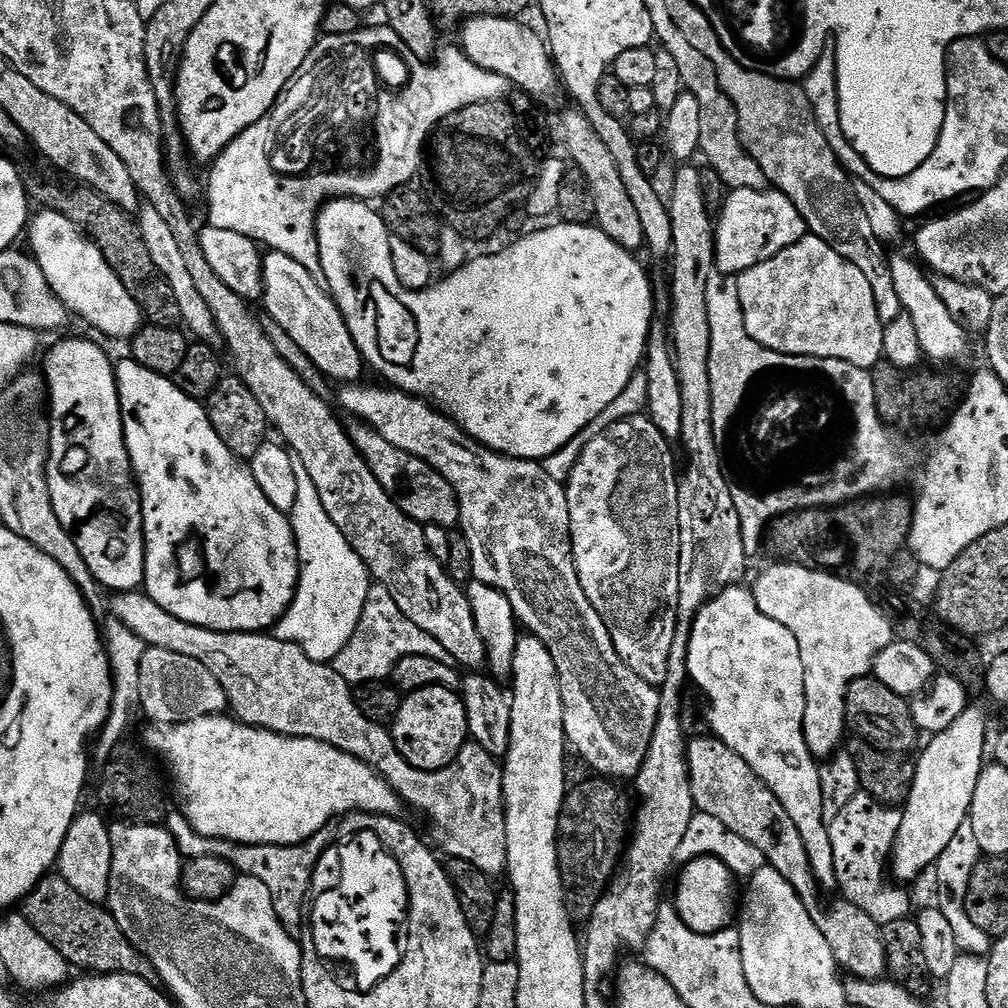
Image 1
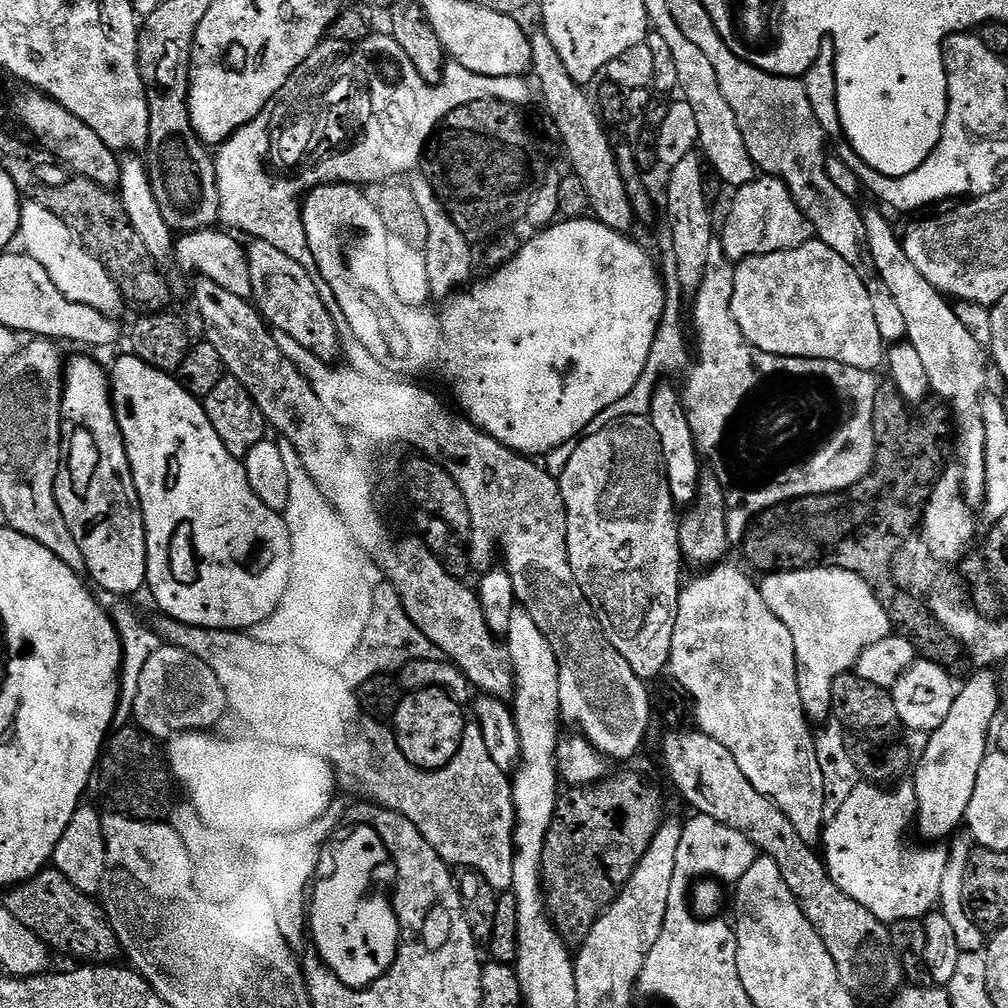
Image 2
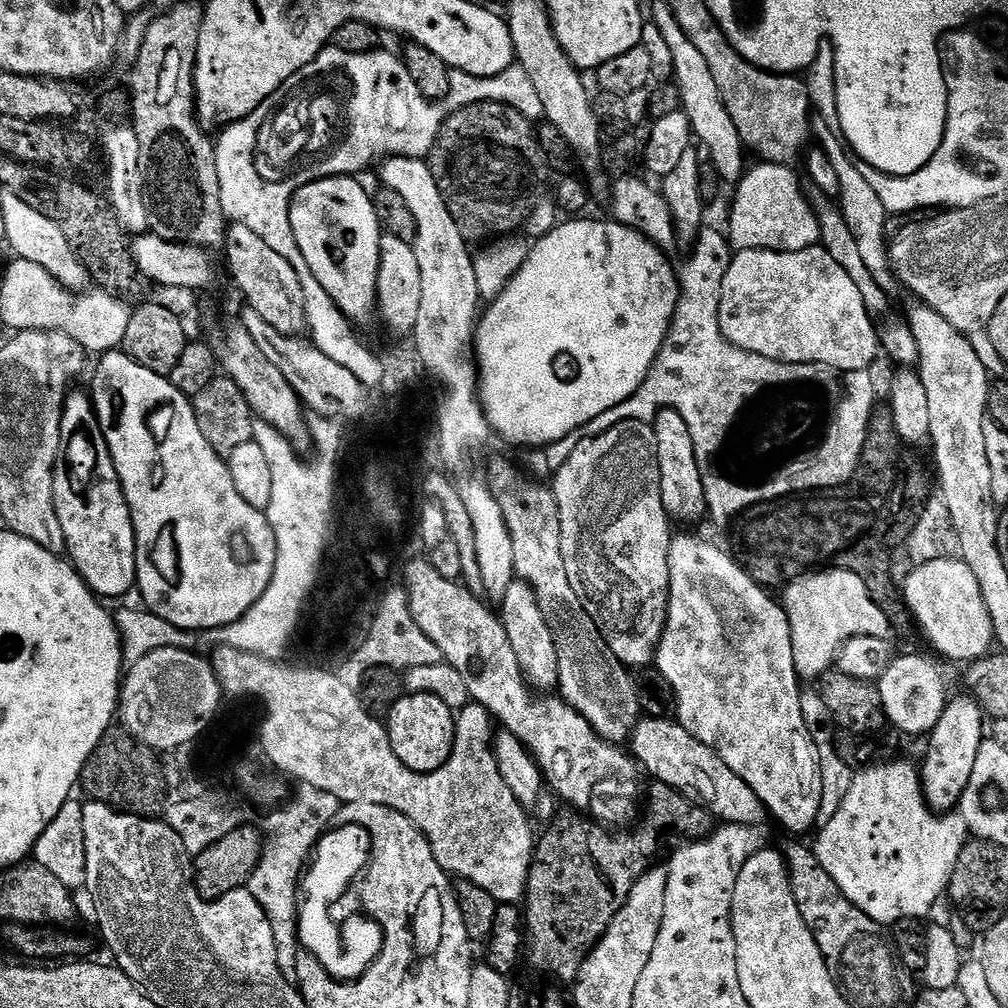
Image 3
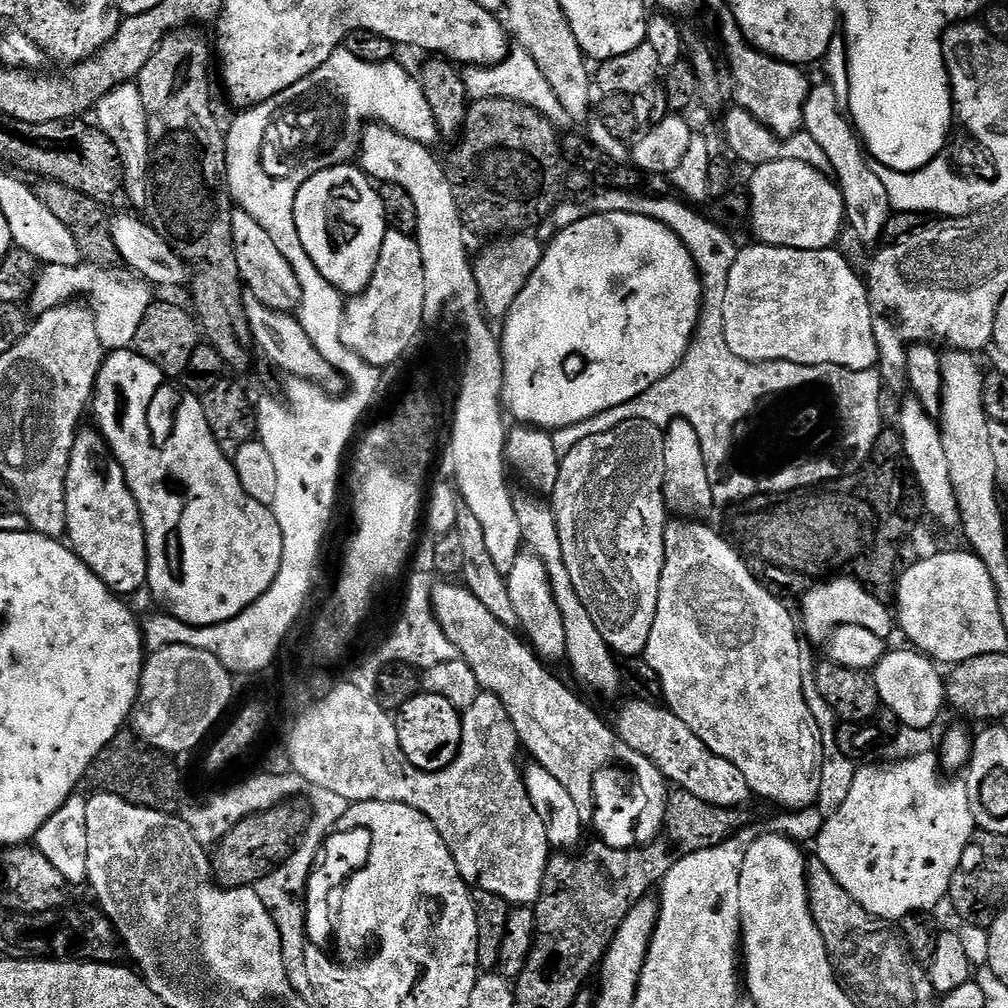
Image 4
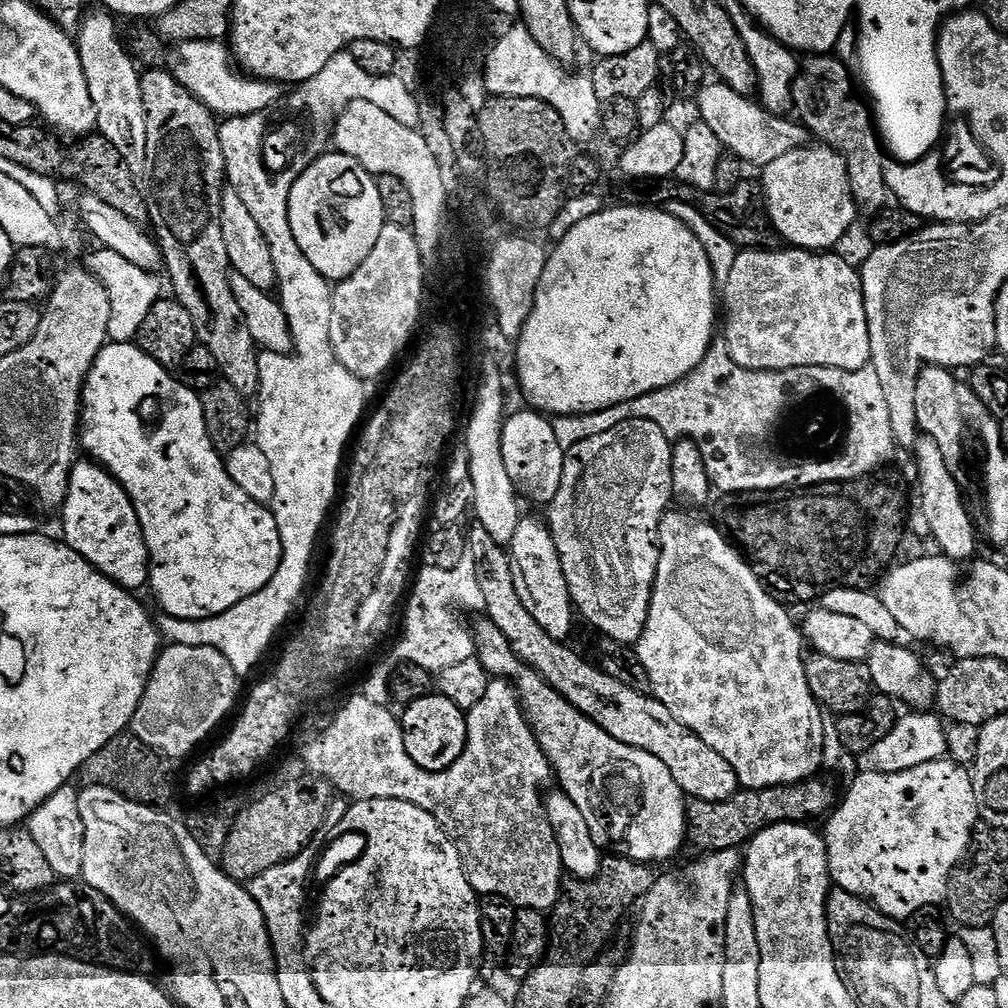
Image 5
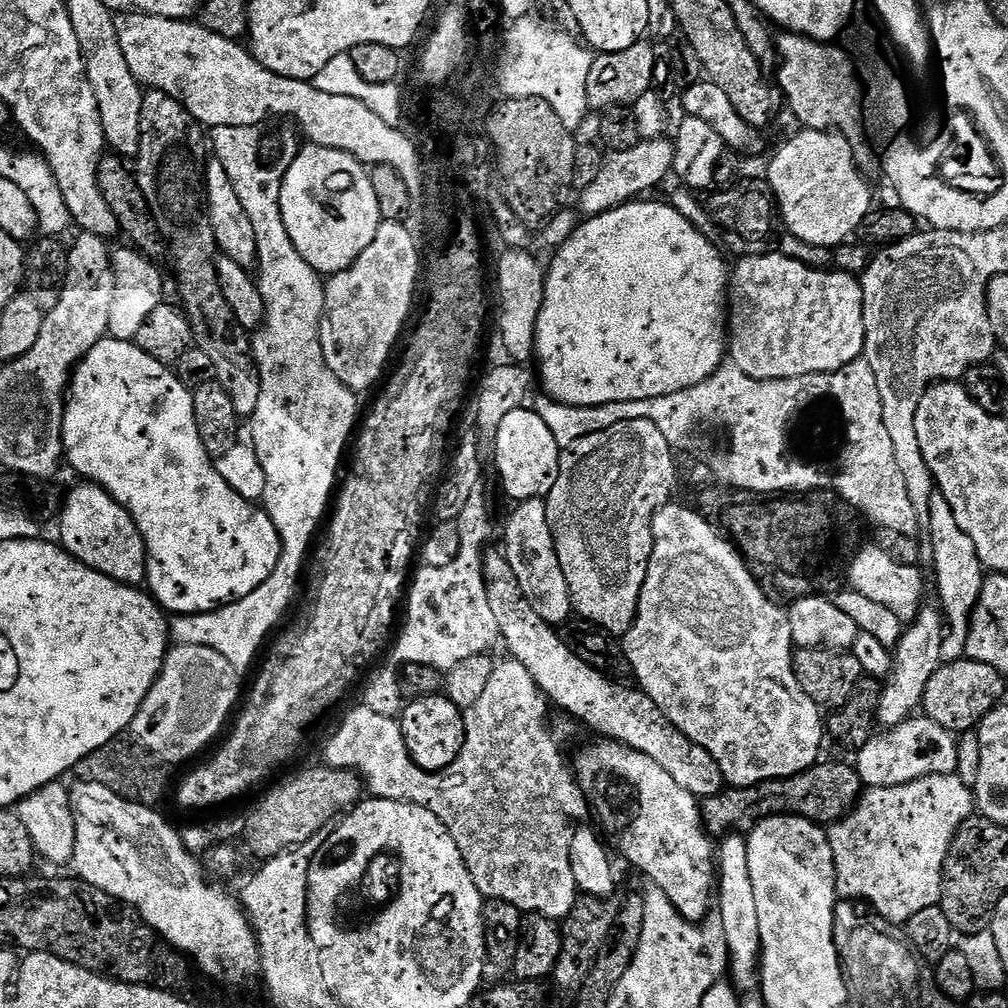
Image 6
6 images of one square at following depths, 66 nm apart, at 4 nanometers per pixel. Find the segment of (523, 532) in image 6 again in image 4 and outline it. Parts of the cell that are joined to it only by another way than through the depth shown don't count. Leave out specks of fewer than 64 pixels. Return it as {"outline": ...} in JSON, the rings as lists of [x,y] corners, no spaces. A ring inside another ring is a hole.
{"outline":[[[524,550],[514,562],[513,569],[506,579],[510,590],[510,602],[514,602],[514,614],[518,614],[518,628],[526,637],[527,643],[536,655],[545,661],[563,661],[566,656],[566,626],[562,622],[562,614],[556,601],[554,581],[548,577],[546,566],[535,552]]]}

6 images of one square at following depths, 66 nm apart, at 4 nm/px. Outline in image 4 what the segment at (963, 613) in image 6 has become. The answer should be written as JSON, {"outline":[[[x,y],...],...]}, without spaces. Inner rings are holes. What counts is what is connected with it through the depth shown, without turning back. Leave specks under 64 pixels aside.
{"outline":[[[908,398],[900,412],[900,428],[904,442],[903,457],[913,476],[921,481],[921,492],[924,493],[924,511],[930,517],[933,516],[944,530],[956,530],[960,528],[960,507],[958,498],[954,494],[954,482],[950,478],[950,466],[944,451],[941,427],[925,411],[919,400]]]}

